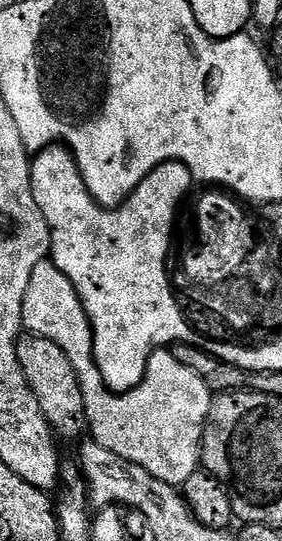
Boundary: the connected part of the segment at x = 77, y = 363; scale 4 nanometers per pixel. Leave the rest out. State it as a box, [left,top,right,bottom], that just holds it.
[23,258,213,486]

